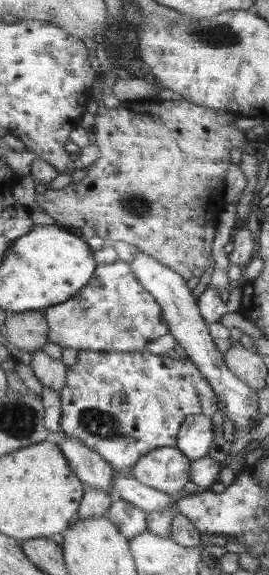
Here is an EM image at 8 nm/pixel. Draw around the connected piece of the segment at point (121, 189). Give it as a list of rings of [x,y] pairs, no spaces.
[[[161,100],[154,103],[146,103],[146,101],[128,101],[121,103],[117,108],[108,109],[102,114],[95,117],[95,144],[98,147],[98,159],[94,161],[86,171],[86,177],[80,181],[70,182],[66,187],[61,189],[47,189],[47,191],[39,194],[37,203],[43,211],[51,216],[58,225],[62,227],[94,227],[98,237],[106,244],[112,241],[124,241],[127,244],[135,246],[138,250],[154,257],[159,263],[170,267],[186,280],[193,277],[200,278],[206,269],[210,267],[210,257],[212,257],[212,245],[214,245],[214,237],[216,237],[216,225],[218,225],[218,215],[224,211],[226,207],[226,199],[224,191],[226,191],[226,179],[228,169],[232,166],[230,159],[230,151],[239,149],[243,153],[248,149],[246,137],[242,130],[236,129],[232,121],[235,117],[229,118],[227,115],[220,115],[216,110],[208,107],[202,107],[188,100]]]

